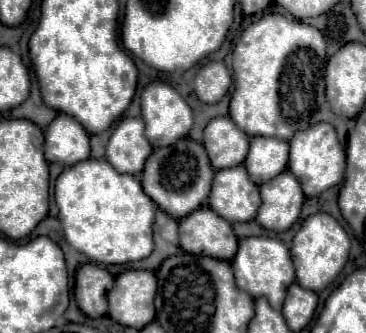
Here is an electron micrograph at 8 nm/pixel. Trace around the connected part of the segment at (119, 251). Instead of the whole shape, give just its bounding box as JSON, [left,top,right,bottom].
[54,158,156,264]

